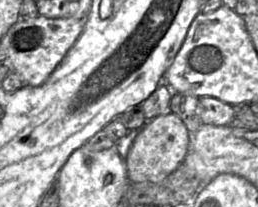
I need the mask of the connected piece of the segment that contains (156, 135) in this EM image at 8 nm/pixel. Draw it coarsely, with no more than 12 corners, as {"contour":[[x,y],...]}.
{"contour":[[175,114],[138,131],[126,156],[129,182],[160,182],[189,152]]}

